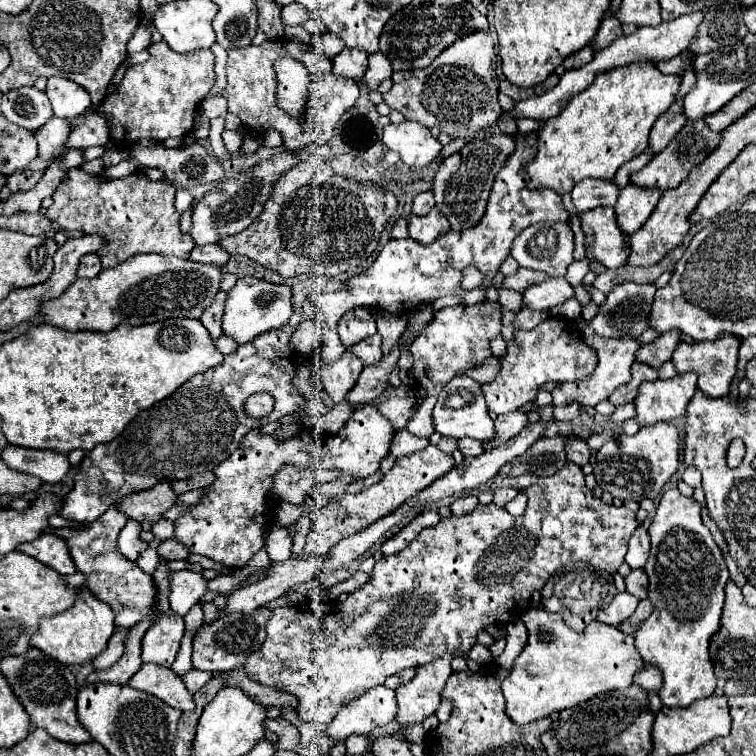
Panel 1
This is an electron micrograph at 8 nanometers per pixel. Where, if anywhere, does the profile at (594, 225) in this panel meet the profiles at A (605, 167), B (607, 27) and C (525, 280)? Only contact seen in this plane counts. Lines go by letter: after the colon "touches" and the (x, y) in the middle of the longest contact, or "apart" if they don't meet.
A: apart
B: apart
C: apart

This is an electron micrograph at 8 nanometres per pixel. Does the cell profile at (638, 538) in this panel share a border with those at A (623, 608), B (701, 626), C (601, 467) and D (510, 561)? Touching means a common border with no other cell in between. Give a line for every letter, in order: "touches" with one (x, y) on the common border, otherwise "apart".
A: apart
B: touches (649, 547)
C: apart
D: touches (628, 542)

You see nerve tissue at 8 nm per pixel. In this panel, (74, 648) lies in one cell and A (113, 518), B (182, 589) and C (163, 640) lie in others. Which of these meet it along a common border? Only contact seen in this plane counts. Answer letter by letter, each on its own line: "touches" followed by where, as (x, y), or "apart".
A: touches (103, 602)
B: apart
C: apart

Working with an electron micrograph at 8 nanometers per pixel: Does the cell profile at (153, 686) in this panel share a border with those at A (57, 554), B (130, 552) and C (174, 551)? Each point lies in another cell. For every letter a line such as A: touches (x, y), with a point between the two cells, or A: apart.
A: apart
B: apart
C: apart

